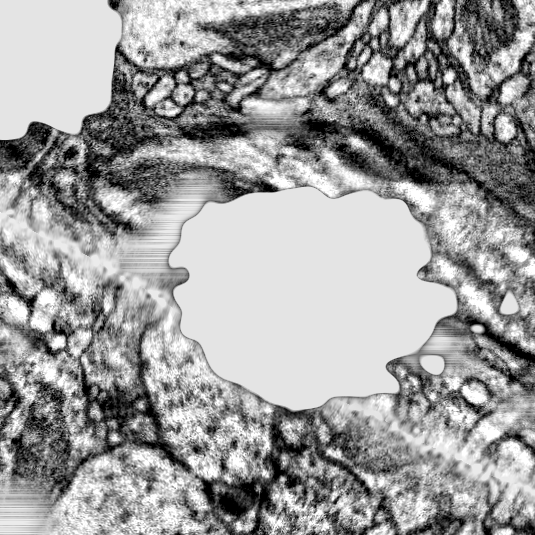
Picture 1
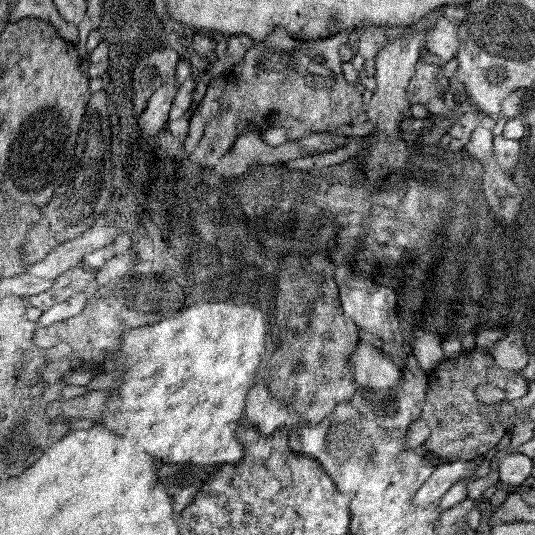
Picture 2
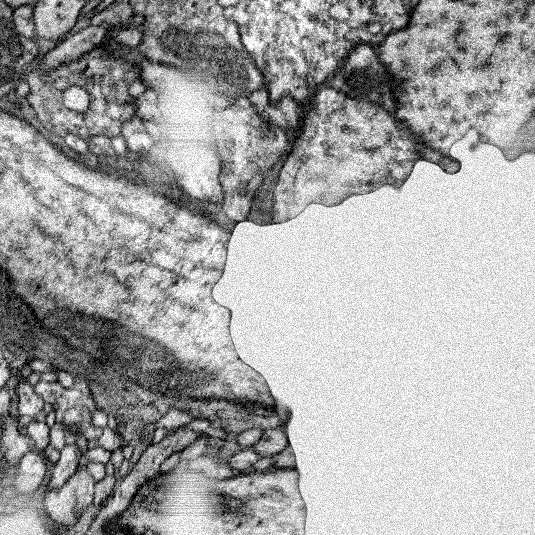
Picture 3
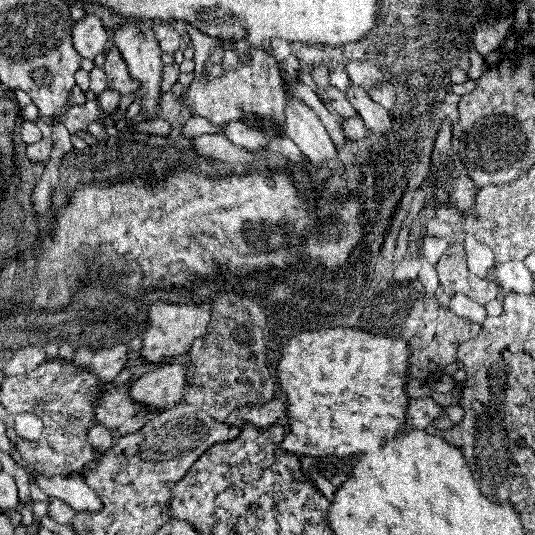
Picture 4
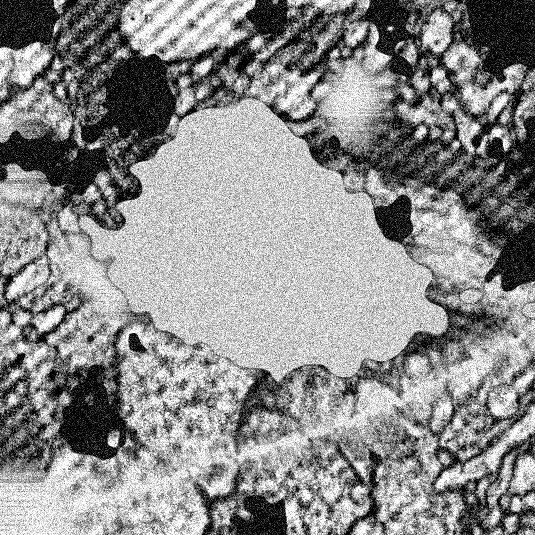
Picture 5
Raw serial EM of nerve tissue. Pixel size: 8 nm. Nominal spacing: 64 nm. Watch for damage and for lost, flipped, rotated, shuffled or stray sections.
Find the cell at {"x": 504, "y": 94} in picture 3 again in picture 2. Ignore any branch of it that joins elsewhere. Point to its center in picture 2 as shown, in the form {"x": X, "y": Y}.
{"x": 89, "y": 509}

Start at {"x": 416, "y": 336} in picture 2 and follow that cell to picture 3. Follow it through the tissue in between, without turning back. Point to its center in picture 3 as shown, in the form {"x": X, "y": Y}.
{"x": 137, "y": 138}

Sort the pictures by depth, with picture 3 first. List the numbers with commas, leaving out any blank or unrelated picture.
3, 1, 5, 4, 2

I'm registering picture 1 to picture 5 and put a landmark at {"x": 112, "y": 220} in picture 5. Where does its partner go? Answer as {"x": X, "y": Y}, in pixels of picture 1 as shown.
{"x": 95, "y": 203}

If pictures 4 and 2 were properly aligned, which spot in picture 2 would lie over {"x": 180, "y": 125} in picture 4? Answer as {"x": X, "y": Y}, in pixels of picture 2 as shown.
{"x": 352, "y": 124}

